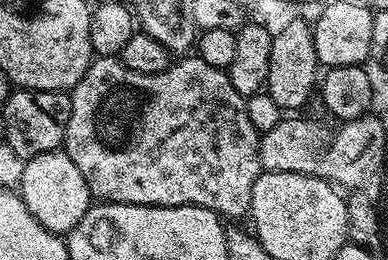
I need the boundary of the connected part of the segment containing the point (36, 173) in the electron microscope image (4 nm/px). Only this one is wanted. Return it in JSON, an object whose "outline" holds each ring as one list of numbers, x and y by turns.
{"outline":[[64,150,44,152,25,161,23,178,19,185,21,201,47,231,68,234,80,225,83,214,91,207,89,187,79,174,79,166,71,162]]}

